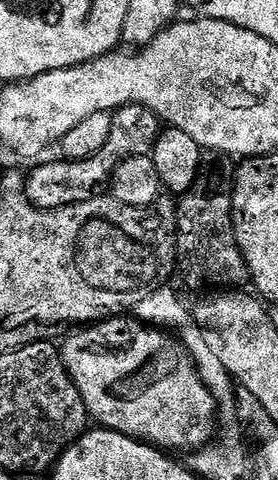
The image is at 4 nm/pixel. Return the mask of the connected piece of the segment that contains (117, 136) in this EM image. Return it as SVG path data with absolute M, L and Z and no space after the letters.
M127 104L112 113L112 129L110 138L106 138L106 146L98 154L85 160L66 160L55 158L49 164L40 164L24 180L22 195L36 208L54 210L65 208L78 202L90 202L96 199L109 187L112 171L121 160L131 156L147 156L151 153L156 139L162 131L162 121L156 113L141 104Z

